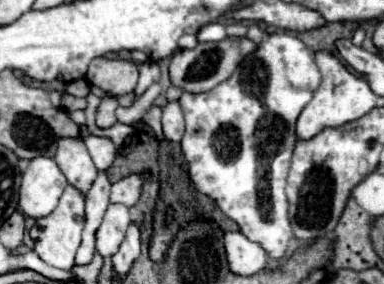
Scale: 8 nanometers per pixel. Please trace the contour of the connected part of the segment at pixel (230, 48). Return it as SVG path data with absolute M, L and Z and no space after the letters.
M227 37L217 43L199 43L195 49L181 49L173 55L171 65L169 65L171 83L185 91L191 91L191 93L209 91L215 85L219 85L221 81L225 81L237 69L237 65L249 53L253 53L253 49L257 49L257 43L249 41L247 37Z

